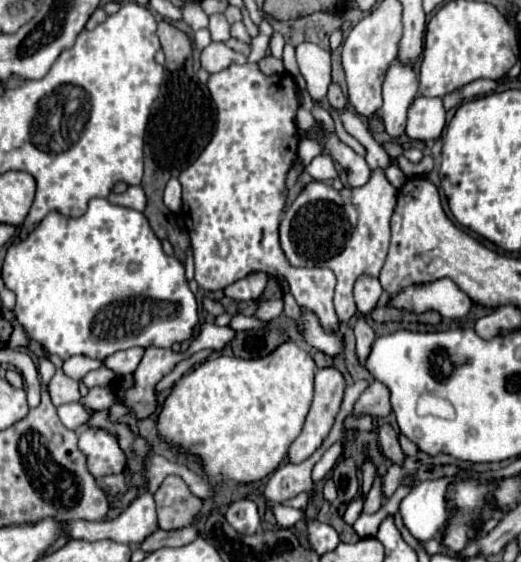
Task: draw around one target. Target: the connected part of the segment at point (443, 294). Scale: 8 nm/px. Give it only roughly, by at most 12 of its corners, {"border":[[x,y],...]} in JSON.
{"border":[[451,279],[403,289],[391,305],[461,319],[473,301]]}

